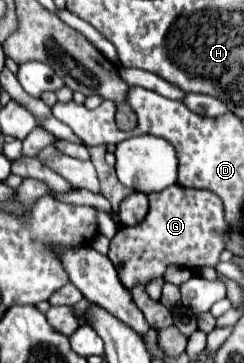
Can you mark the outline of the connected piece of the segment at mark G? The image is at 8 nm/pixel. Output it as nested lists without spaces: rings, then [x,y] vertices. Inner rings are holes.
[[[170,186],[168,190],[150,194],[150,212],[138,226],[122,226],[116,232],[110,242],[108,258],[116,266],[124,286],[130,290],[136,284],[148,284],[152,278],[162,276],[168,264],[178,264],[190,270],[216,266],[224,250],[224,234],[224,206],[216,194]]]

